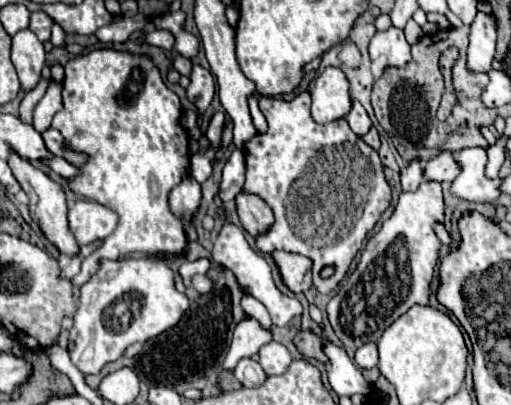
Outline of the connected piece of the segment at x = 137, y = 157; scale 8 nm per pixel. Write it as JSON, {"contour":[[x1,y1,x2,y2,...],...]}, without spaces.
{"contour":[[112,48,90,50,72,58,66,64,66,74,62,80,62,110,56,112,52,128,56,128,66,142,90,156,90,162,80,168,80,176,70,182,70,188,76,194,86,196,120,216,118,228,108,236,92,256,82,262,80,274,72,278,72,284,78,288,86,282,96,270,100,258,116,260,128,252,160,252,160,254,182,254,186,250,186,234,182,222,168,208,168,192,184,178,190,166,188,154,188,132,180,126,182,106,178,96,164,84,158,68,146,54,118,52]]}

